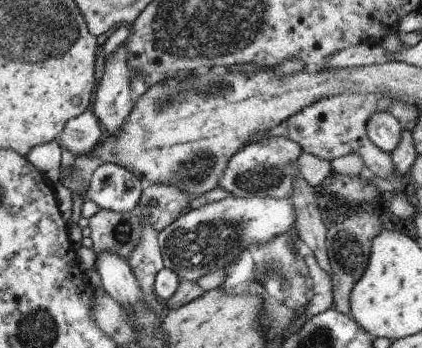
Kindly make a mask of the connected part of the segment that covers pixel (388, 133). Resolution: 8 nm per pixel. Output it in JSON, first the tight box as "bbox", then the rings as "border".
{"bbox":[366,113,403,155],"border":[[[375,113],[368,118],[366,137],[381,152],[391,155],[400,144],[403,125],[400,125],[389,113]]]}

